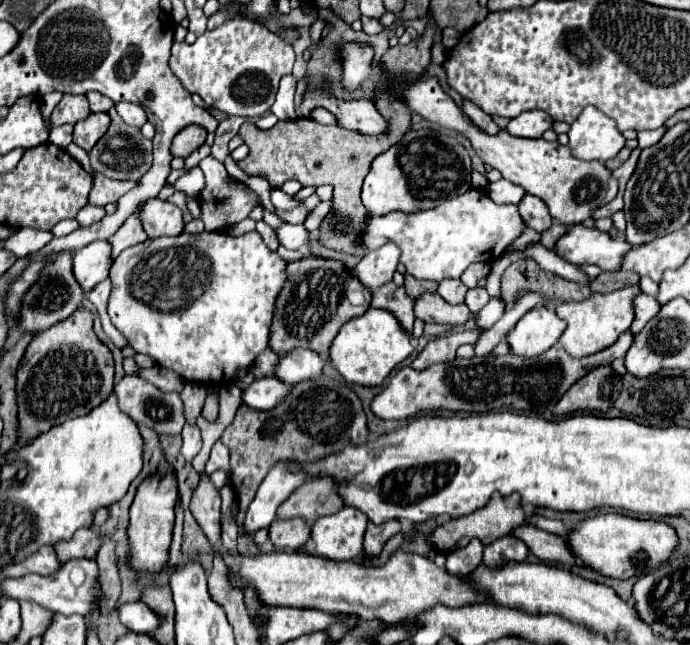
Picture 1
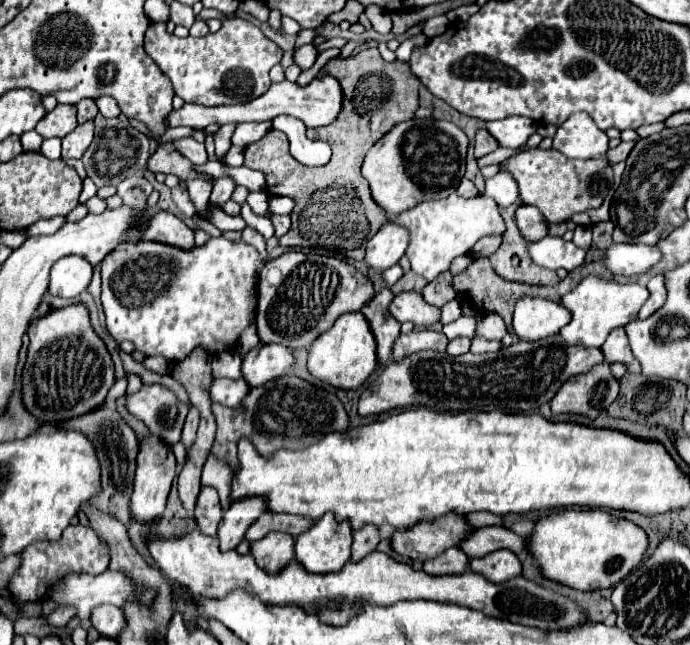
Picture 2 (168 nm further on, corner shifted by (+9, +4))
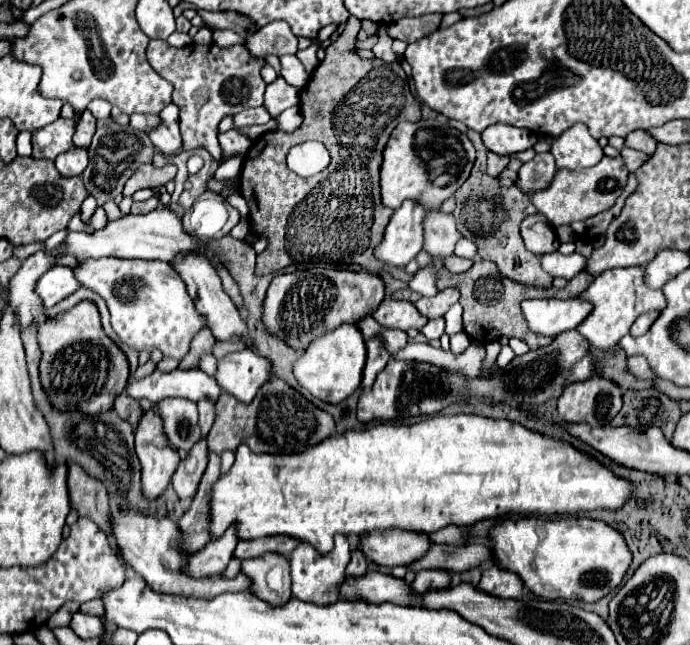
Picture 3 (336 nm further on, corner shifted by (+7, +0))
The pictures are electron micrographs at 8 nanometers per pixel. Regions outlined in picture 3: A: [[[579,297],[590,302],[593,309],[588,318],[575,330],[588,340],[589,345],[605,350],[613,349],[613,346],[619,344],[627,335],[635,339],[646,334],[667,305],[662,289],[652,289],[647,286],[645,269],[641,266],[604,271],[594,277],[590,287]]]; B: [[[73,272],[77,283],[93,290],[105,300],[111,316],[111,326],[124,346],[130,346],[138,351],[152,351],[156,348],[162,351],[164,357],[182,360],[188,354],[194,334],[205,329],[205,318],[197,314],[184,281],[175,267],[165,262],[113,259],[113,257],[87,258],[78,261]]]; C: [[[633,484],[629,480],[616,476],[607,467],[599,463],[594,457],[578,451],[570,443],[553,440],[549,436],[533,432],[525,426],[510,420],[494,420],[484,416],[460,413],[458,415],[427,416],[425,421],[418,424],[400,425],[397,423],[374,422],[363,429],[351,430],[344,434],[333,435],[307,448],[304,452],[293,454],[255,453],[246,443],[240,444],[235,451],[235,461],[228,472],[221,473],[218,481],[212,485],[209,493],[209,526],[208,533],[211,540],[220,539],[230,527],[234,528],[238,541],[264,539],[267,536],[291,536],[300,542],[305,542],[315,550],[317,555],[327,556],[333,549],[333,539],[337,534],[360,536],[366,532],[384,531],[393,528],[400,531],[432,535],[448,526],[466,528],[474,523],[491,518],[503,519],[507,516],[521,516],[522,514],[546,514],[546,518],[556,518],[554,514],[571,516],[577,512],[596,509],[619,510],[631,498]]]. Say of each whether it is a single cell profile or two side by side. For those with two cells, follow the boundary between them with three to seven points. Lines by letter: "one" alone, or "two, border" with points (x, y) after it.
A: two, border (659, 312), (655, 310), (642, 313), (628, 328), (629, 334)
B: one
C: one

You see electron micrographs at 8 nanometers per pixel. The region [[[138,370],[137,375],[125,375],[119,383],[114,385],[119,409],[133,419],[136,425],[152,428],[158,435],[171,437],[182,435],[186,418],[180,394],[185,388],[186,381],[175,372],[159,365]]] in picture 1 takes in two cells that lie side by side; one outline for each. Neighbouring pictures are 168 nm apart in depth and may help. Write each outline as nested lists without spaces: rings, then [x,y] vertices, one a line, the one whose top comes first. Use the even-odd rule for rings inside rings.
[[[157,365],[153,368],[139,368],[138,370],[138,376],[147,380],[159,390],[163,390],[163,392],[174,391],[181,394],[181,391],[185,388],[186,381],[181,376],[162,366]]]
[[[125,375],[119,383],[114,385],[114,394],[118,396],[119,409],[133,419],[136,425],[152,428],[158,435],[171,437],[182,435],[186,418],[184,405],[178,392],[163,392],[141,376]]]

